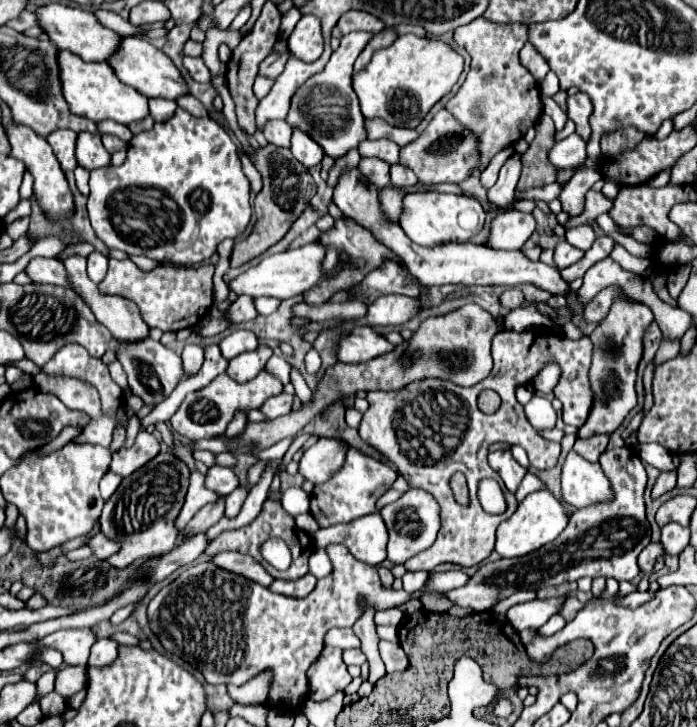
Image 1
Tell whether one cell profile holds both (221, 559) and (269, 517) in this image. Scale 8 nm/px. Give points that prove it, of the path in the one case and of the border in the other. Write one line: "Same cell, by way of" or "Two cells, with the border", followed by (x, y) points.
Two cells, with the border (213, 557), (220, 552), (228, 550), (249, 554), (262, 564), (275, 579)

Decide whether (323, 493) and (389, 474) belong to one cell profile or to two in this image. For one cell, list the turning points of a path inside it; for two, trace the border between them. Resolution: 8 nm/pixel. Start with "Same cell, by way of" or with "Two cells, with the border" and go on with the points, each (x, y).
Same cell, by way of (356, 489)

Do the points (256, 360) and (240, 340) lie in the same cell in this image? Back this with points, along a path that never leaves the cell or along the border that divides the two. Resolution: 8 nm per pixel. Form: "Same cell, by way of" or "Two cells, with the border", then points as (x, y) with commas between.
Two cells, with the border (229, 361), (233, 360), (234, 358), (236, 358), (236, 356), (239, 356), (244, 352), (251, 352), (252, 350), (255, 350), (259, 345)

